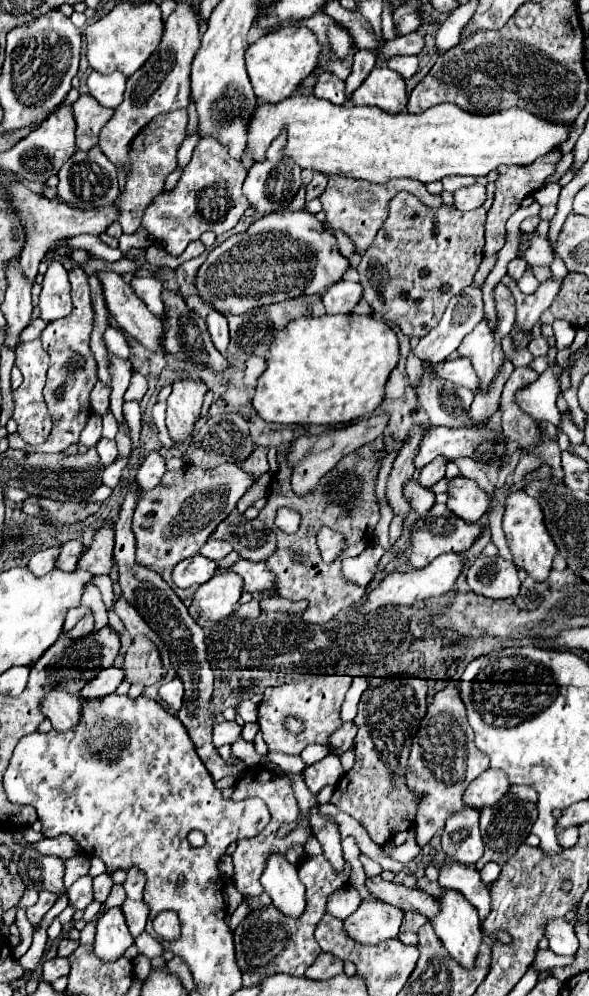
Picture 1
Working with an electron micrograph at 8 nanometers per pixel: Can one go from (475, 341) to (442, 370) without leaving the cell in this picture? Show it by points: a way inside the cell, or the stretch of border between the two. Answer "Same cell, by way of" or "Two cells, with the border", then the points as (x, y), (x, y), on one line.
Two cells, with the border (456, 355), (463, 356), (471, 360), (471, 365), (474, 367), (475, 373), (477, 374), (479, 380), (478, 392)

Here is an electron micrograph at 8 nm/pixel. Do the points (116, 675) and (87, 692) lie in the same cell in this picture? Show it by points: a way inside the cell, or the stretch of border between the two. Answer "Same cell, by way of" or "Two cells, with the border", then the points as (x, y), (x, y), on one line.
Same cell, by way of (103, 688)

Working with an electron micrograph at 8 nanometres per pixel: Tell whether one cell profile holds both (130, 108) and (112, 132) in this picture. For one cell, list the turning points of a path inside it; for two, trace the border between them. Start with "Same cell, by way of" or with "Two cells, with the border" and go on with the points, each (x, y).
Same cell, by way of (124, 122)

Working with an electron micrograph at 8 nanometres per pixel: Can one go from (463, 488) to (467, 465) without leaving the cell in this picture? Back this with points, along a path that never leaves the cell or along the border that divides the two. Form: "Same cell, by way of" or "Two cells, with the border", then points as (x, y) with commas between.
Two cells, with the border (461, 475), (477, 482), (478, 486), (492, 499)

